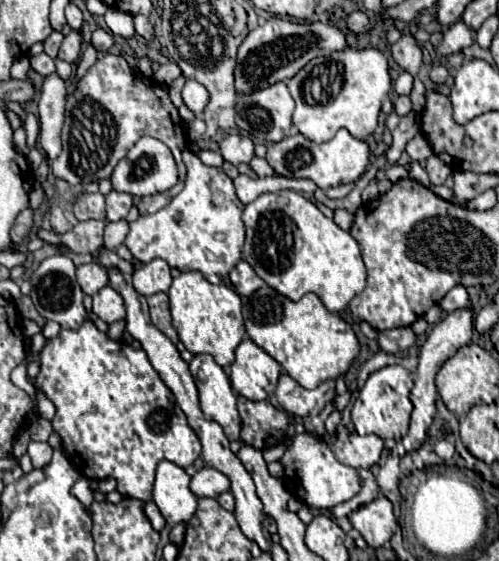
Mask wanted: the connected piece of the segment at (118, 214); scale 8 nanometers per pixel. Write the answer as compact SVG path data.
M111 192L107 196L107 220L115 222L115 220L123 220L129 212L129 208L133 206L133 196L127 192Z

